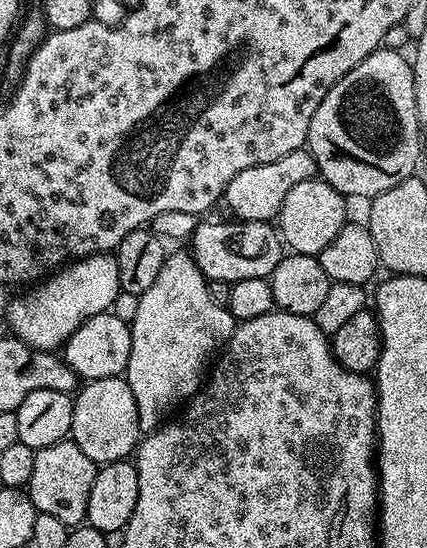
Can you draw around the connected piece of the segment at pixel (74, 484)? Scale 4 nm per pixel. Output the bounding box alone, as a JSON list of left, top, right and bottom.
[26,439,97,527]

